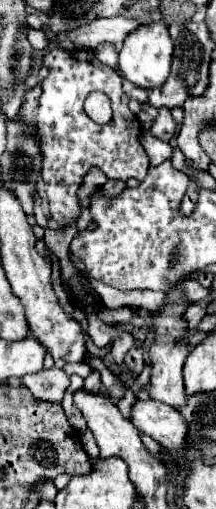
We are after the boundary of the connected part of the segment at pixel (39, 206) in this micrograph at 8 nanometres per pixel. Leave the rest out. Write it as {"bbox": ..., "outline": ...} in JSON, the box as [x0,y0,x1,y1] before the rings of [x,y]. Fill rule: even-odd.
{"bbox":[33,185,48,229],"outline":[[[37,185],[35,187],[36,187],[36,192],[35,195],[33,196],[33,199],[34,199],[34,215],[36,218],[36,223],[43,229],[47,229],[48,224],[44,212],[44,204],[42,203],[43,200],[37,192]]]}

